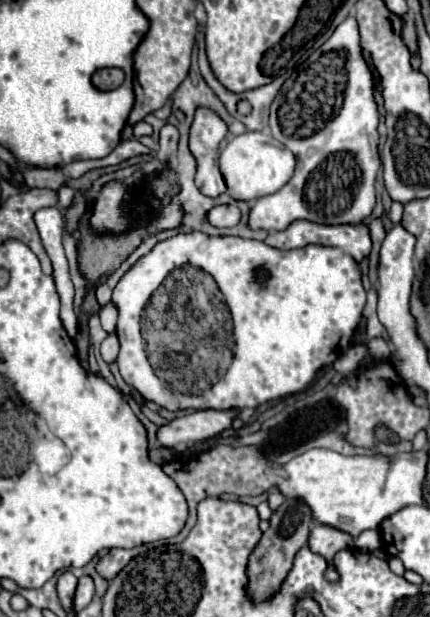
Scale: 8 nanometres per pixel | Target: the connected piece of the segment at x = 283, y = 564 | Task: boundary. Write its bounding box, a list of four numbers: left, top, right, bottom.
[248,499,312,601]

